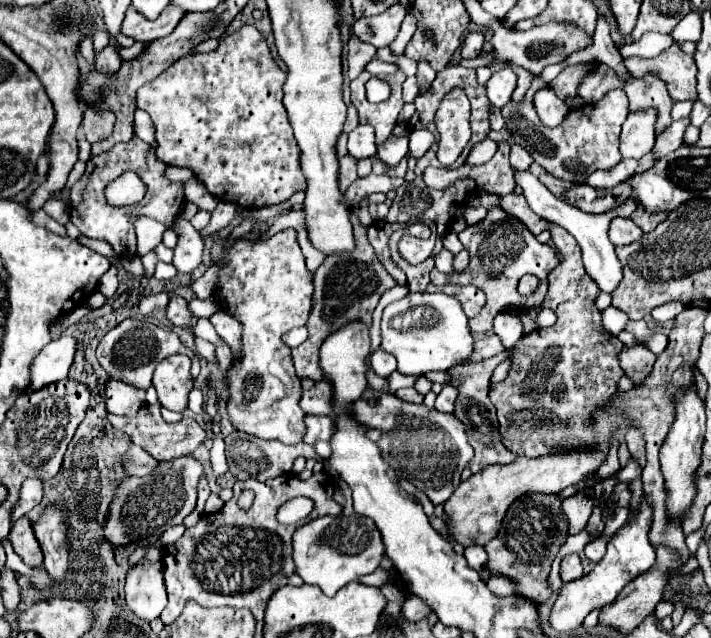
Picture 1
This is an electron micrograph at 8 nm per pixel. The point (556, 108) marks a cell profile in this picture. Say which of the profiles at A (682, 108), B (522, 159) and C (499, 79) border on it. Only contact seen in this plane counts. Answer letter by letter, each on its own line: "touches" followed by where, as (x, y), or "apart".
A: apart
B: apart
C: apart

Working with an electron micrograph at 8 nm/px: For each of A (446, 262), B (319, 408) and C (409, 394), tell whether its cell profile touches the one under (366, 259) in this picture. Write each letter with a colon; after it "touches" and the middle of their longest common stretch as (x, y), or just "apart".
A: apart
B: touches (312, 380)
C: apart

